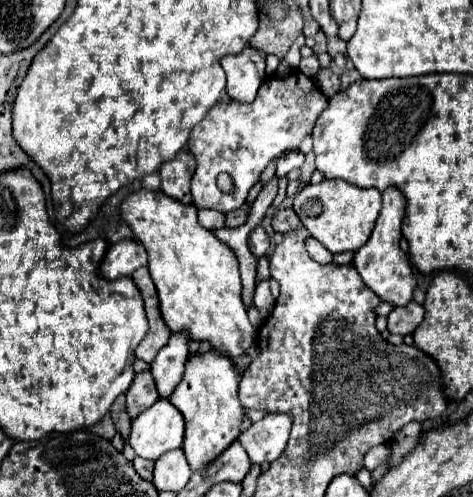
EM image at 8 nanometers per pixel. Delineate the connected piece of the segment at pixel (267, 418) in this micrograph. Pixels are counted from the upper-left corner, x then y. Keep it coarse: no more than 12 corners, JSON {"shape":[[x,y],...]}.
{"shape":[[265,414],[239,434],[253,464],[287,446],[293,418]]}

